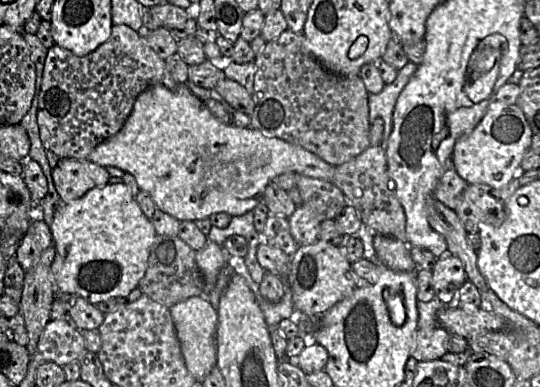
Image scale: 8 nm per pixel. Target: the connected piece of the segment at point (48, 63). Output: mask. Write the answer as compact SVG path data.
M113 25L109 39L85 56L78 56L58 45L52 46L48 49L45 60L37 112L39 135L43 146L60 159L87 159L97 145L122 128L137 96L148 86L158 83L169 89L185 84L173 79L165 60L153 51L144 37L127 25Z

